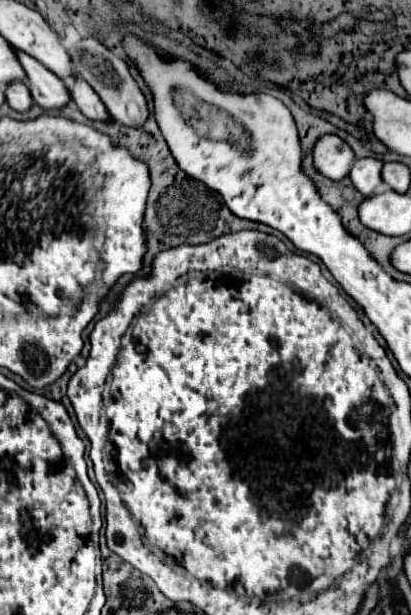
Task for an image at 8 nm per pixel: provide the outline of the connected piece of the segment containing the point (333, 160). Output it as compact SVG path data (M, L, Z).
M334 134L320 136L314 144L312 154L314 154L314 168L330 180L342 180L354 164L354 154L350 146Z

